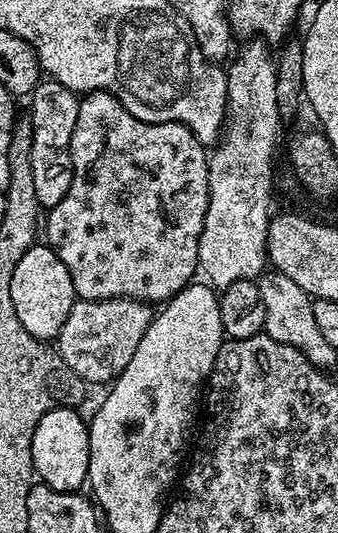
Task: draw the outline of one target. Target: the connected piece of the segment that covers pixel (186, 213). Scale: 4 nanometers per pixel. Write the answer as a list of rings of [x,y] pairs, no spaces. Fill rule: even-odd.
[[[94,90],[92,94],[84,94],[79,99],[77,125],[73,128],[71,141],[71,159],[73,160],[73,184],[69,184],[69,192],[65,192],[65,200],[61,200],[61,204],[52,206],[46,211],[45,242],[54,250],[61,264],[69,268],[76,299],[105,301],[110,298],[133,298],[148,304],[162,304],[168,302],[177,292],[190,286],[199,270],[199,241],[201,228],[205,224],[205,208],[209,204],[209,176],[207,175],[209,154],[199,143],[197,136],[193,136],[189,128],[176,122],[153,124],[137,120],[137,116],[127,111],[112,94],[104,90]]]

